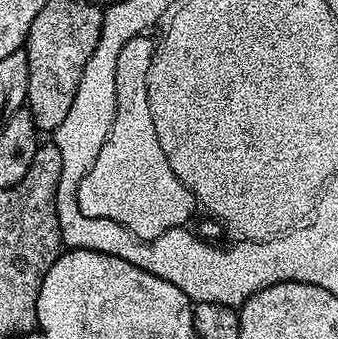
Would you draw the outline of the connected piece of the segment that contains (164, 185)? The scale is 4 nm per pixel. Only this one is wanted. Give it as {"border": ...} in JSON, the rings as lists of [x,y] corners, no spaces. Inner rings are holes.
{"border":[[[140,36],[129,40],[125,48],[121,48],[121,56],[117,56],[117,112],[113,120],[113,128],[109,128],[109,136],[97,152],[97,160],[87,169],[87,175],[79,181],[77,204],[79,210],[90,218],[104,218],[121,224],[129,232],[133,232],[144,242],[153,240],[170,230],[186,227],[187,222],[197,211],[195,193],[181,184],[169,168],[169,160],[165,160],[165,152],[161,152],[161,140],[157,140],[157,128],[153,128],[153,116],[149,112],[149,68],[155,59],[156,39],[151,36]]]}

